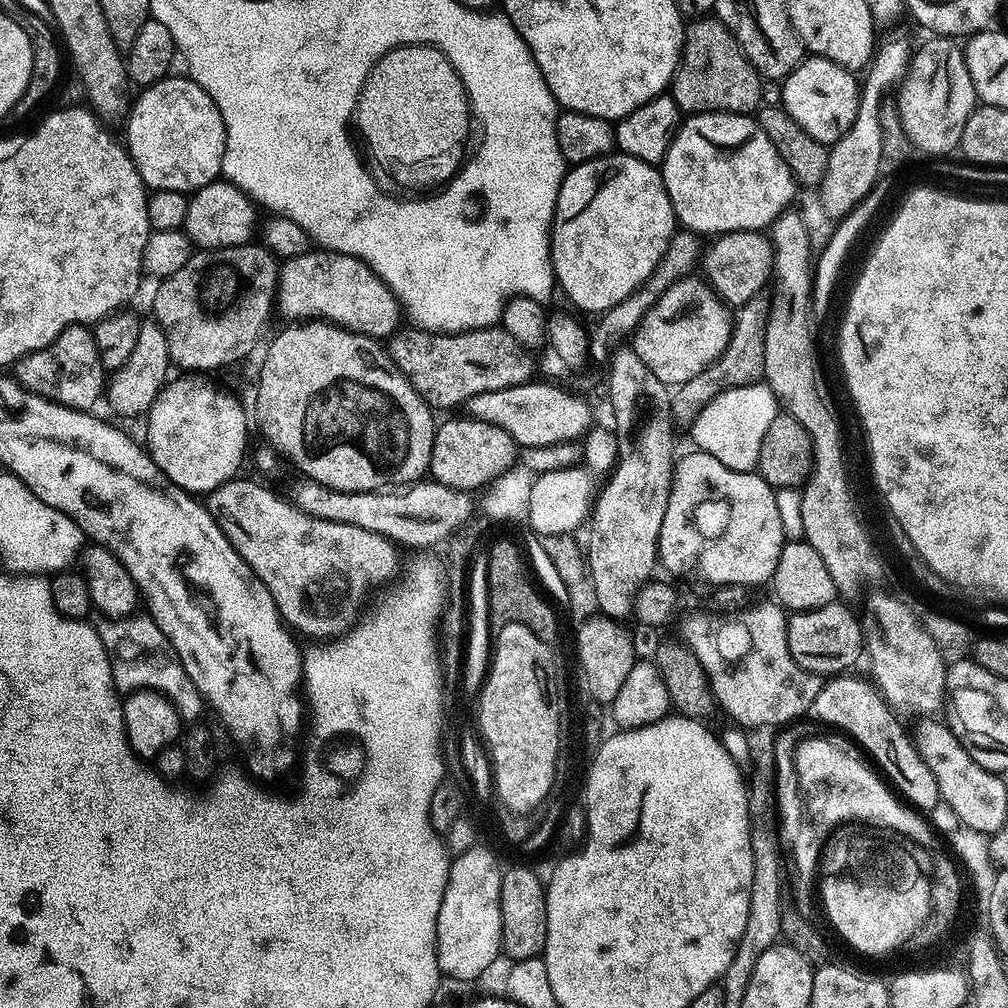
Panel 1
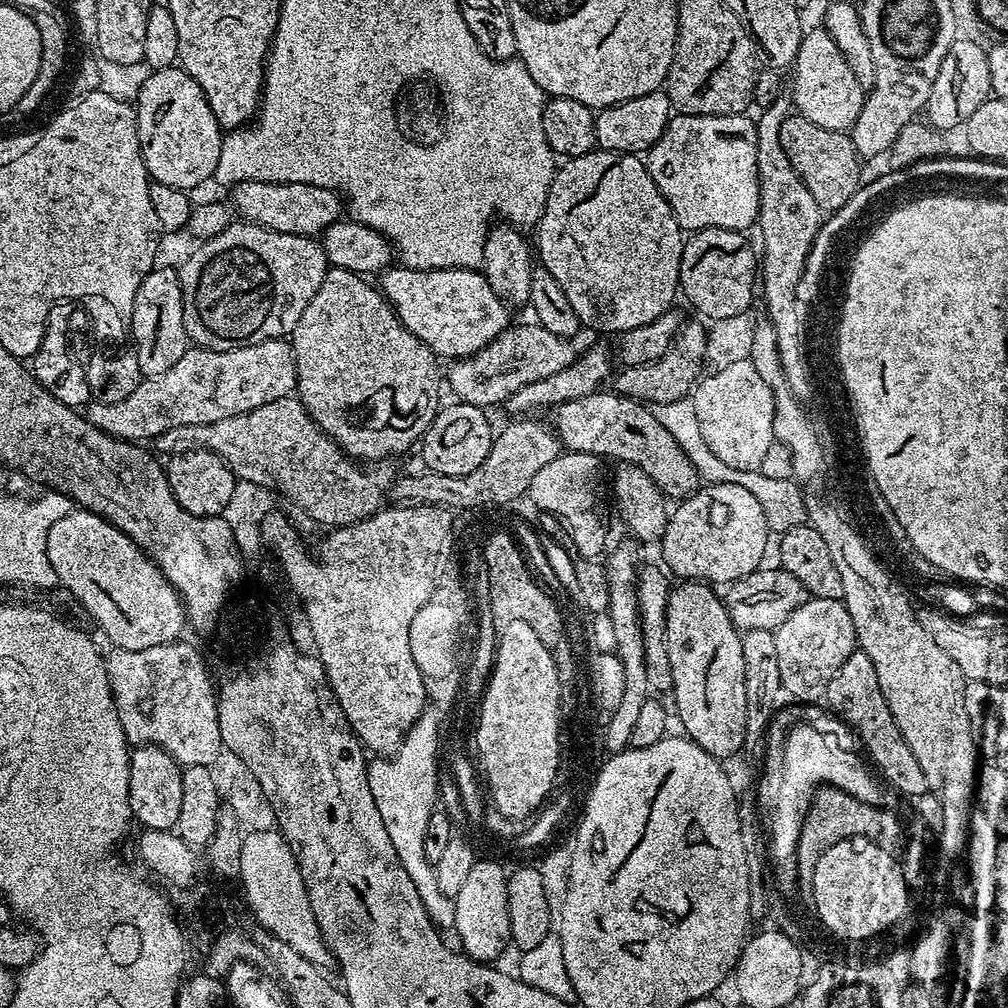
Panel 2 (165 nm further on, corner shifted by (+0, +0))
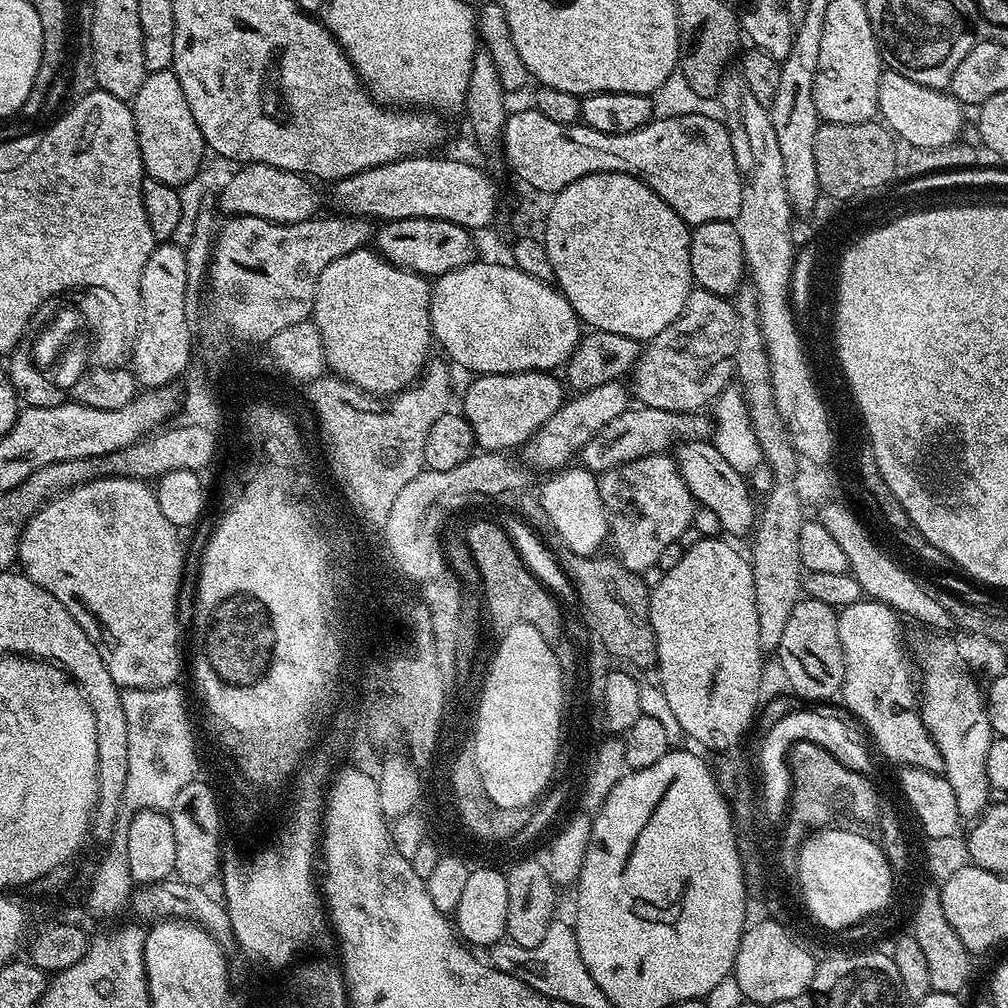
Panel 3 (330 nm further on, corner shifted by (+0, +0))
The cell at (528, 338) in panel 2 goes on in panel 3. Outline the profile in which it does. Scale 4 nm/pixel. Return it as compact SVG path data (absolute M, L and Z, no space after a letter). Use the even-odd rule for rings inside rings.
M693 287L690 298L686 298L684 313L670 322L670 326L666 326L666 330L662 330L662 334L653 338L641 351L640 358L630 373L631 395L635 399L637 396L641 405L656 407L658 410L696 414L701 411L699 408L707 409L729 387L731 380L728 379L733 379L736 338L736 309L733 301L718 294L710 294L702 287Z

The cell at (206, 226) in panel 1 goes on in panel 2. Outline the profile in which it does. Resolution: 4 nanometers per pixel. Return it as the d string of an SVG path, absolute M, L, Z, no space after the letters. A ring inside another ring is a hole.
M238 182L231 185L231 207L241 221L257 224L278 234L298 234L319 237L334 221L341 219L342 200L330 188L310 186L302 182L275 184L274 182Z

